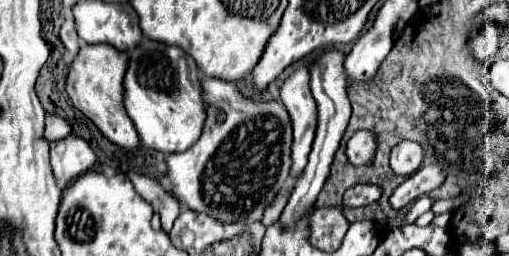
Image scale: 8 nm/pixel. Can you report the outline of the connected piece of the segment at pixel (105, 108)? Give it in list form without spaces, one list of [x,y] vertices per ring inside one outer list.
[[[81,45],[79,55],[73,59],[67,75],[67,93],[73,101],[73,105],[89,117],[97,129],[115,145],[123,149],[137,149],[139,147],[139,135],[133,127],[133,121],[129,119],[125,105],[123,105],[123,77],[127,71],[129,55],[117,53],[115,47],[109,45]]]

